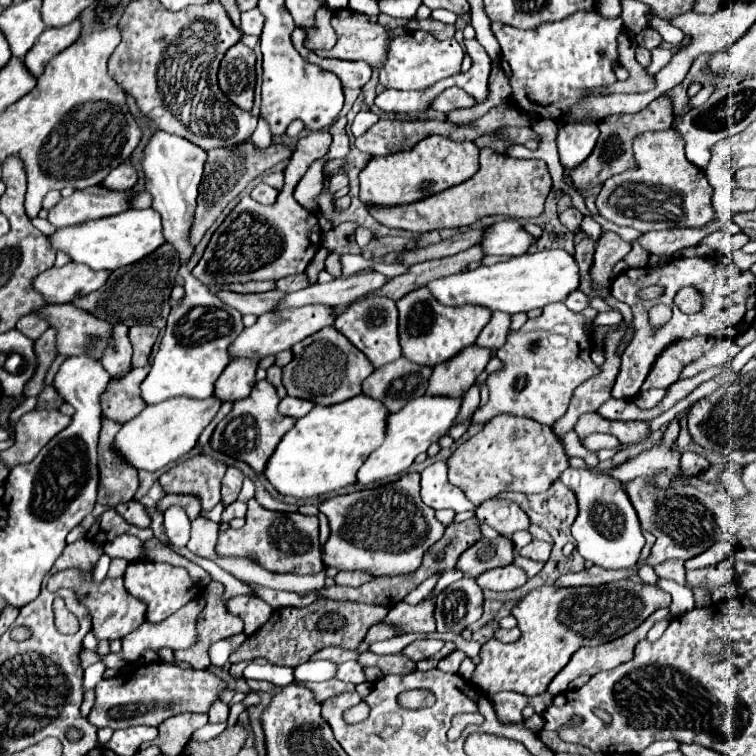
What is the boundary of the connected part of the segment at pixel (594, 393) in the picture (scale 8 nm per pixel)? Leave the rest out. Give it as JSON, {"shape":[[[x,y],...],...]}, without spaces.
{"shape":[[[620,329],[620,333],[612,333],[612,337],[608,337],[608,347],[604,349],[606,361],[600,367],[602,369],[600,375],[584,381],[580,387],[576,387],[564,419],[560,419],[552,427],[558,437],[562,433],[574,429],[580,415],[584,415],[588,411],[598,411],[598,407],[612,397],[612,383],[616,381],[616,375],[620,371],[620,359],[616,357],[616,349],[618,349],[622,335],[624,335],[624,329]]]}

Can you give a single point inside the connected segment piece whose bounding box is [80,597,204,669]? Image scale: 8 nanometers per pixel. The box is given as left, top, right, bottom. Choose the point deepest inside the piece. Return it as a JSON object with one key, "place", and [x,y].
{"place":[177,632]}

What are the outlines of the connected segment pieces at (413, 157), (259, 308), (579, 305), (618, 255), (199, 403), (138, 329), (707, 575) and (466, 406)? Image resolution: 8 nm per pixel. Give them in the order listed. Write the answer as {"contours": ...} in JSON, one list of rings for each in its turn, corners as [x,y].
{"contours":[[[[430,135],[410,151],[392,157],[372,157],[360,173],[360,201],[366,205],[402,205],[468,181],[478,171],[478,147],[472,141],[454,141]]],[[[218,291],[216,293],[224,303],[228,303],[230,307],[238,309],[242,315],[252,313],[256,317],[268,313],[268,311],[276,311],[280,299],[284,299],[284,291],[268,291],[268,293],[254,293],[254,295],[240,295],[240,293],[232,293],[232,291]]],[[[574,291],[564,303],[566,303],[566,307],[572,309],[572,311],[582,311],[582,309],[586,309],[586,307],[590,305],[590,299],[588,299],[588,295],[584,295],[582,291]]],[[[604,231],[596,243],[592,279],[596,287],[610,287],[614,279],[614,265],[630,253],[630,243],[612,231]]],[[[214,395],[208,399],[188,399],[188,397],[176,397],[166,399],[156,405],[148,405],[140,415],[136,415],[132,421],[124,423],[122,429],[116,435],[114,449],[136,469],[146,471],[158,471],[186,453],[190,453],[196,447],[196,439],[204,431],[204,427],[216,417],[220,409],[220,399]]],[[[134,325],[128,335],[130,335],[134,355],[136,355],[136,367],[148,365],[148,355],[152,351],[152,345],[154,345],[156,337],[158,337],[156,327],[152,327],[152,325]]],[[[734,557],[732,559],[724,559],[722,563],[716,563],[712,567],[704,567],[704,569],[694,569],[686,573],[688,585],[702,585],[706,589],[712,587],[720,587],[720,585],[728,585],[734,583]]],[[[473,385],[472,387],[470,387],[471,389],[469,389],[463,398],[463,403],[461,405],[460,411],[456,417],[456,419],[454,420],[454,423],[452,423],[452,427],[454,425],[457,425],[458,423],[461,423],[462,421],[465,421],[466,419],[468,419],[468,413],[467,411],[469,411],[469,418],[471,418],[471,416],[473,415],[473,413],[477,410],[477,408],[479,407],[479,403],[480,403],[480,388],[476,385]]]]}

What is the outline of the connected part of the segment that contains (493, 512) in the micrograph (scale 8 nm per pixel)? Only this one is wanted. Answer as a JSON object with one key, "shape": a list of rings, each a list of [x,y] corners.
{"shape":[[[498,497],[496,499],[488,499],[482,505],[478,505],[476,517],[480,521],[488,523],[490,527],[494,527],[500,535],[508,535],[508,537],[514,531],[530,527],[528,515],[514,501],[498,499]]]}

